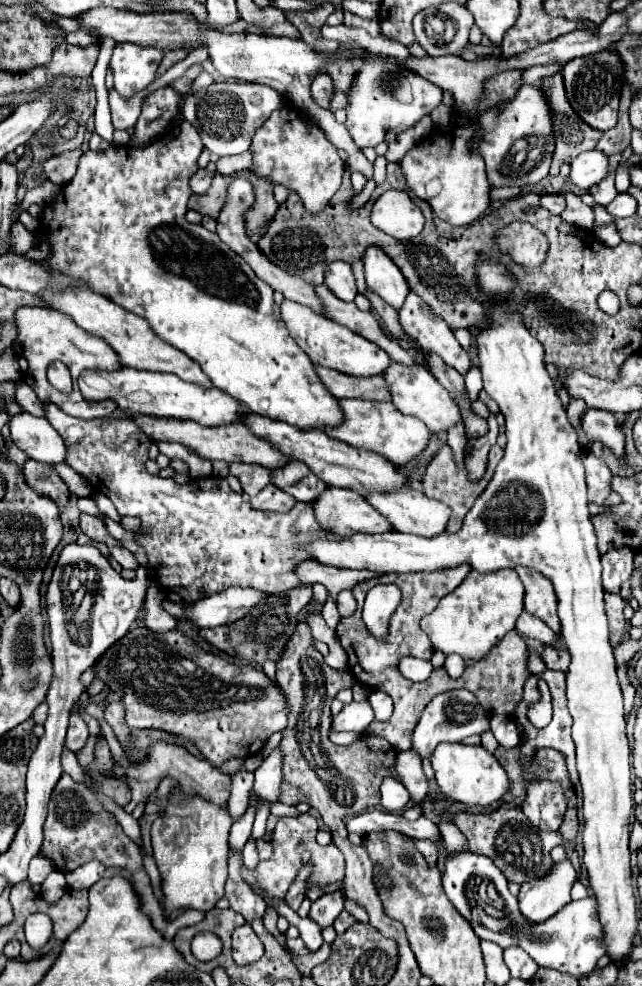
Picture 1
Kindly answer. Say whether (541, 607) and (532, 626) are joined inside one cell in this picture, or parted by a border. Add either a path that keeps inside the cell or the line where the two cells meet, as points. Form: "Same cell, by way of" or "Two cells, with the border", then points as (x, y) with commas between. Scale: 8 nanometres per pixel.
Two cells, with the border (524, 610), (539, 617), (550, 629), (559, 633)

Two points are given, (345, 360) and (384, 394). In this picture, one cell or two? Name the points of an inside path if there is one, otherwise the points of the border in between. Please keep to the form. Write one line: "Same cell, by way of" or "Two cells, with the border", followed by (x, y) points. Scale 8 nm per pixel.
Two cells, with the border (314, 364), (327, 367), (328, 369), (335, 369), (344, 375), (353, 375), (354, 377), (372, 378), (383, 375)

